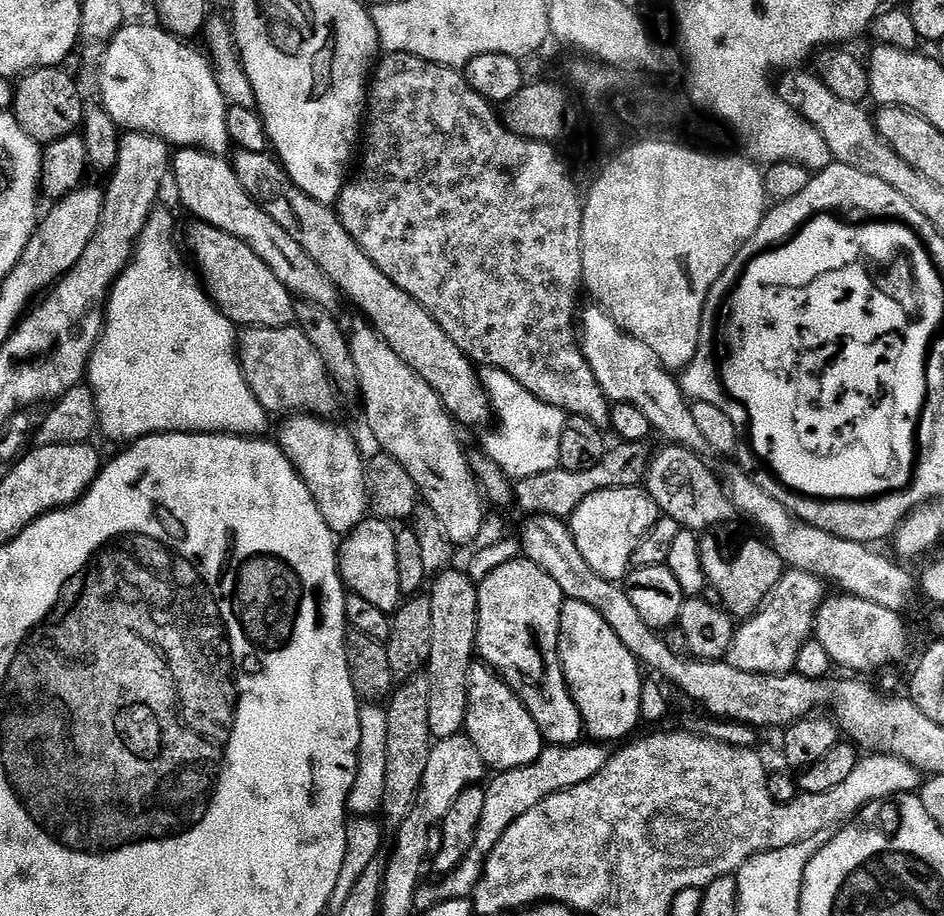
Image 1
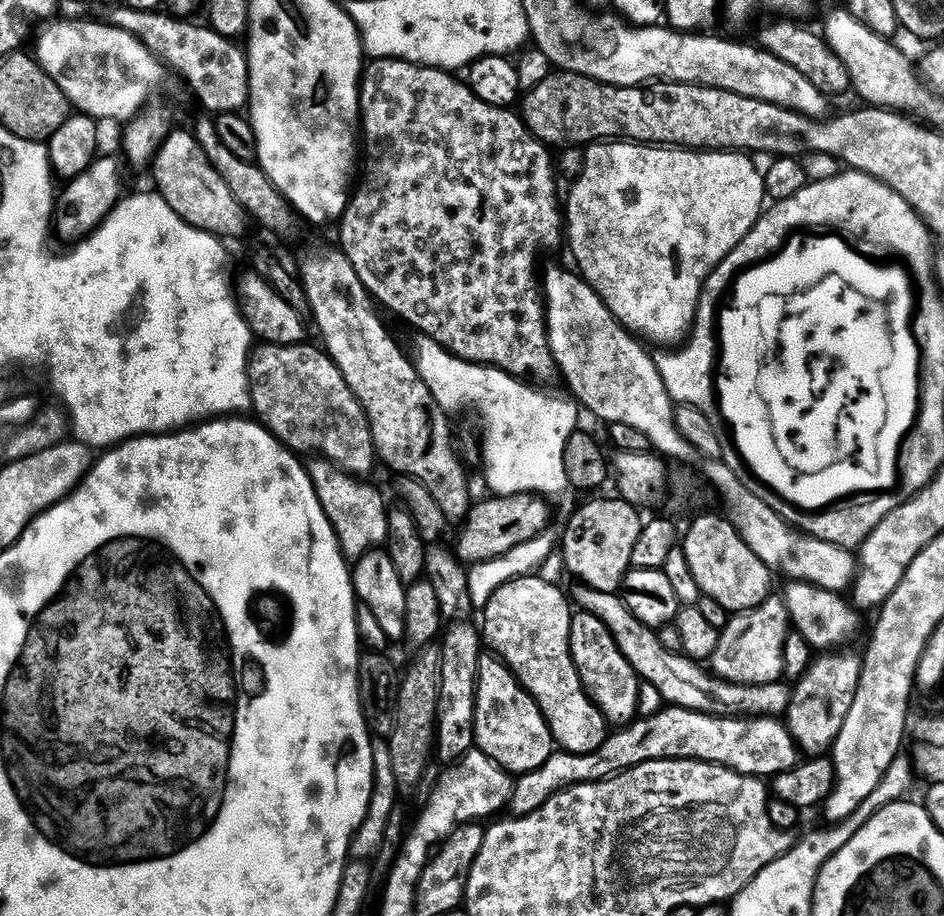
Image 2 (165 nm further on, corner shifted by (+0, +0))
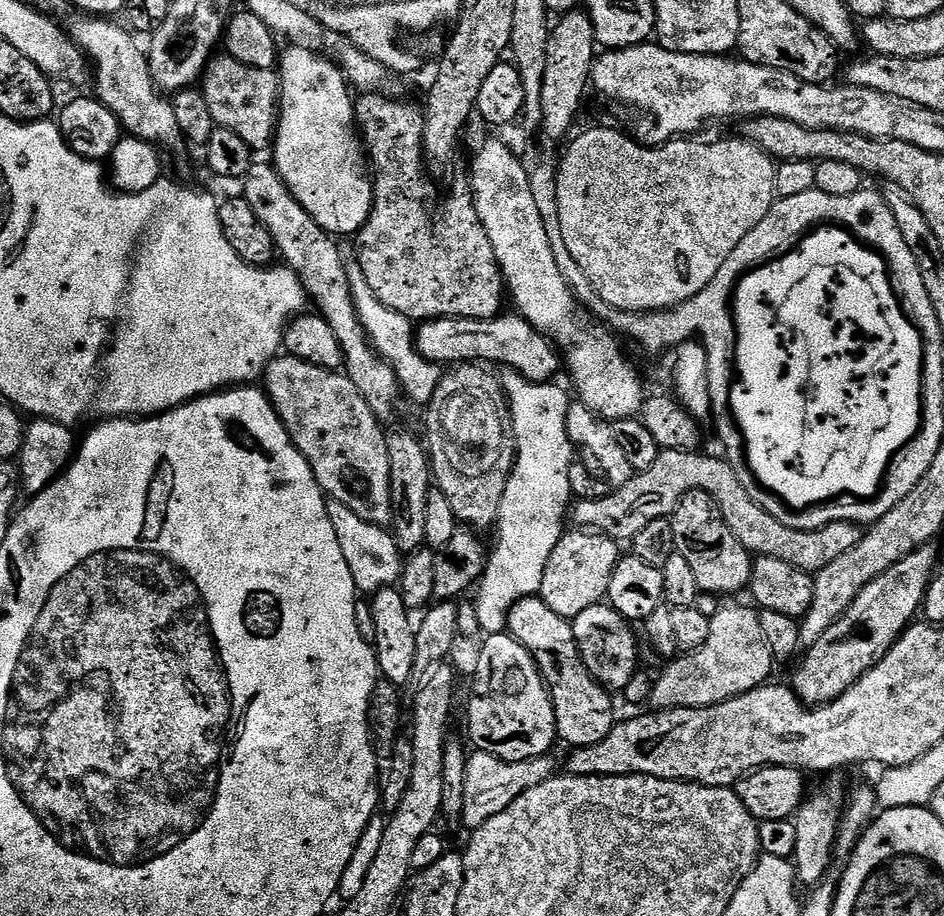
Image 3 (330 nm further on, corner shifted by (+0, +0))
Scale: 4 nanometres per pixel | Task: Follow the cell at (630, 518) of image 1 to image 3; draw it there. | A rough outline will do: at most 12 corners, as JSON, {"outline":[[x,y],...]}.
{"outline":[[565,531],[538,593],[575,618],[608,595],[621,545]]}

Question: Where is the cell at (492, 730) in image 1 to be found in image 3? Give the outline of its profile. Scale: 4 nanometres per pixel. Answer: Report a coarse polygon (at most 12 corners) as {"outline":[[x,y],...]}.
{"outline":[[483,641],[473,749],[522,762],[557,743],[552,694],[525,644]]}

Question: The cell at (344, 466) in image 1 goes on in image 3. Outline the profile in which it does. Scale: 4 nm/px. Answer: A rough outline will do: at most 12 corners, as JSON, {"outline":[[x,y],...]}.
{"outline":[[351,503],[328,513],[357,589],[400,580],[406,561],[387,527]]}

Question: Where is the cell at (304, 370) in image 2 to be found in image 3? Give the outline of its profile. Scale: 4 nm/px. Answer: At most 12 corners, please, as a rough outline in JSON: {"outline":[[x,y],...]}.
{"outline":[[350,377],[262,387],[325,493],[391,521],[390,436]]}

